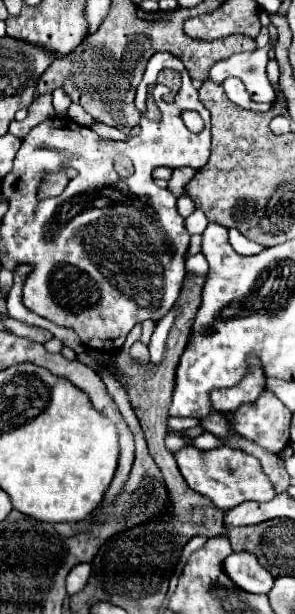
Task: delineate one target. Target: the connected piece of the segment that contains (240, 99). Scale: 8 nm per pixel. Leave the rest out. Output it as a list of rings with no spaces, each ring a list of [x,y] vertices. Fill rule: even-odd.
[[[228,77],[228,79],[224,81],[224,91],[226,91],[228,99],[234,101],[236,105],[240,105],[242,109],[268,111],[268,109],[272,107],[270,103],[256,103],[256,101],[252,101],[250,95],[248,95],[248,91],[246,91],[246,87],[244,87],[244,83],[242,83],[240,79],[236,79],[236,77]]]

